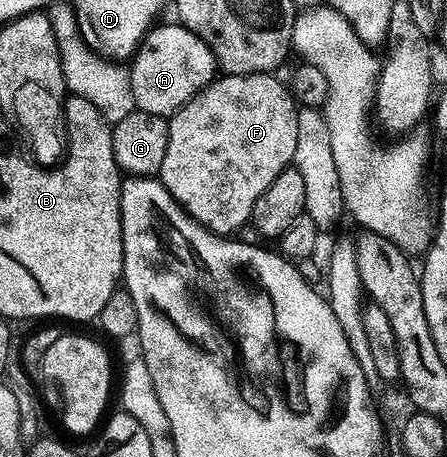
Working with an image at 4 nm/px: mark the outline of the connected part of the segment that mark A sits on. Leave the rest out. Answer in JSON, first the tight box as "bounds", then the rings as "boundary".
{"bounds":[128,20,216,116],"boundary":[[[171,20],[167,26],[158,25],[151,25],[150,29],[146,31],[146,35],[138,43],[138,48],[132,55],[132,61],[129,63],[128,69],[135,107],[149,114],[170,116],[188,100],[196,97],[208,83],[214,81],[216,63],[208,44],[204,44],[204,40],[200,40],[200,36],[193,34],[186,26],[174,20]]]}

